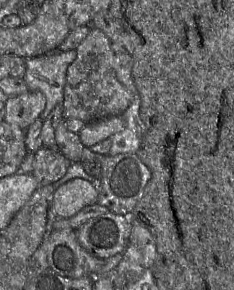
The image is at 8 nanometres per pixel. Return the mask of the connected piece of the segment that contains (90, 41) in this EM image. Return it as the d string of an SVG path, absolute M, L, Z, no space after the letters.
M91 28L89 34L76 48L77 56L68 67L63 96L64 119L74 118L89 123L105 117L121 115L130 105L132 96L130 92L116 78L114 70L114 54L111 40L99 29Z

